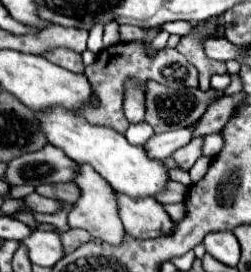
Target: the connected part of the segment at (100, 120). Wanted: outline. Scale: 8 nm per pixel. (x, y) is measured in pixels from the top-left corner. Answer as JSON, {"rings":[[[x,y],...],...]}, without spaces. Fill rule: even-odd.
{"rings":[[[131,41],[131,43],[117,43],[113,47],[105,47],[93,65],[85,69],[87,79],[91,81],[93,95],[99,99],[99,107],[83,107],[79,113],[93,125],[109,125],[119,133],[125,133],[129,127],[129,121],[123,115],[123,97],[125,97],[125,81],[133,77],[141,91],[145,91],[147,81],[157,81],[161,85],[177,83],[179,87],[199,87],[197,81],[197,69],[177,51],[177,49],[161,49],[155,55],[147,55],[143,41]]]}

